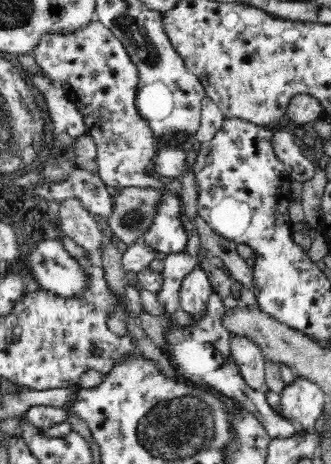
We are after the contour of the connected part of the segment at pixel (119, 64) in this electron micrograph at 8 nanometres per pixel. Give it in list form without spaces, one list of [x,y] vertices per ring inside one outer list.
[[[91,21],[81,30],[66,35],[47,35],[41,44],[37,45],[35,61],[40,65],[49,79],[60,86],[65,96],[76,106],[84,117],[86,130],[93,135],[97,143],[97,171],[102,182],[110,187],[140,187],[163,190],[166,186],[165,179],[156,172],[154,162],[157,156],[157,138],[149,120],[142,118],[137,109],[136,96],[141,84],[139,67],[133,63],[125,45],[112,29],[107,28],[102,22]]]

